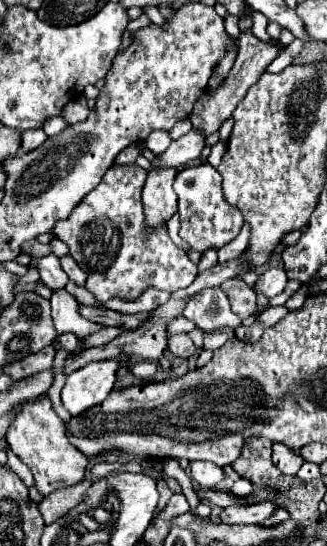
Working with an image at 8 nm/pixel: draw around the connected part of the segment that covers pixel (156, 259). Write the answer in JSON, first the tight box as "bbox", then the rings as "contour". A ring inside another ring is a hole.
{"bbox":[53,165,197,305],"contour":[[[139,165],[109,167],[103,181],[73,209],[73,215],[53,227],[77,265],[87,273],[85,287],[101,305],[113,297],[135,301],[149,287],[173,293],[189,287],[197,277],[197,265],[189,261],[185,249],[171,241],[167,223],[161,223],[161,227],[145,227],[141,201],[145,179],[147,171]]]}

